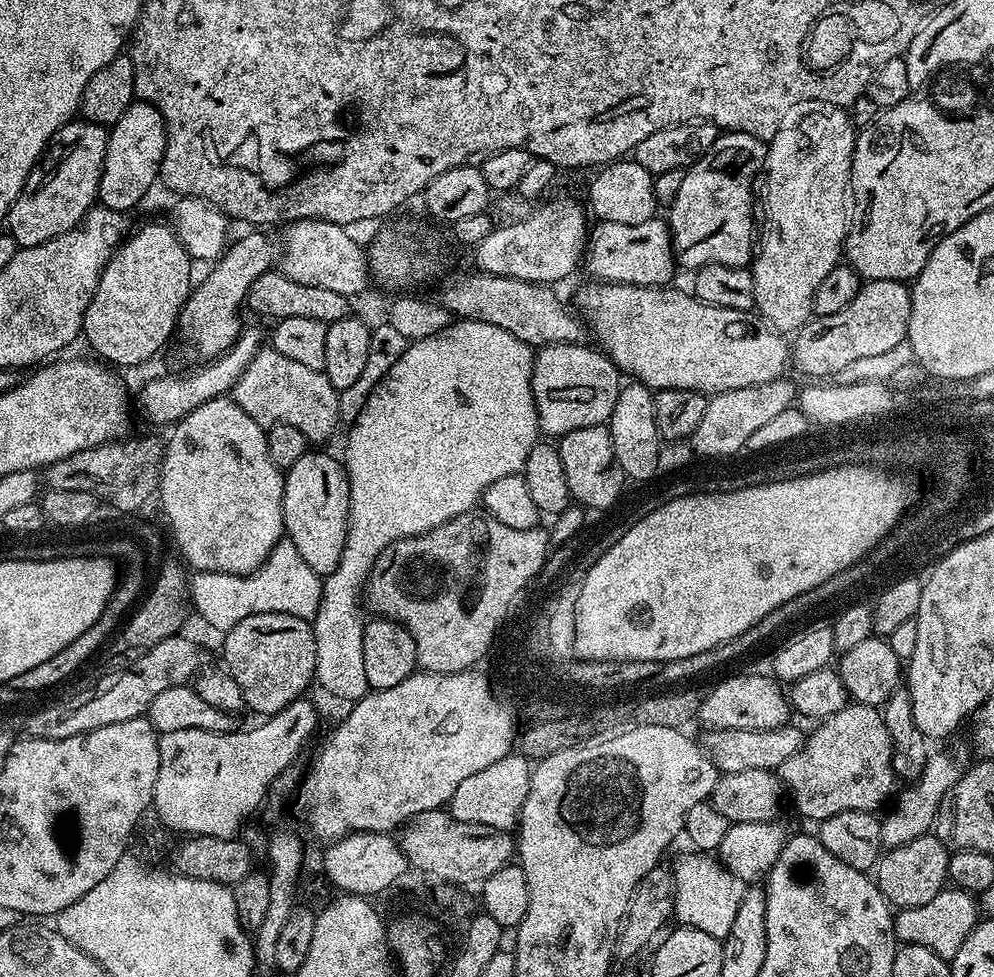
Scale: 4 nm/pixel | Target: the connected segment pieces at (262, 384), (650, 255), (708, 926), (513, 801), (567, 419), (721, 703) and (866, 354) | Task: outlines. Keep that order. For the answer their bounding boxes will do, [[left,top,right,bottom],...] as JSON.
[[230,346,341,442],[582,216,676,288],[671,850,745,941],[450,754,532,829],[532,344,622,438],[698,676,790,730],[790,280,910,378]]

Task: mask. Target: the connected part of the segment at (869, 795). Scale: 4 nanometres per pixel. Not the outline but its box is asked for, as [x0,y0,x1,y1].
[778,702,898,822]

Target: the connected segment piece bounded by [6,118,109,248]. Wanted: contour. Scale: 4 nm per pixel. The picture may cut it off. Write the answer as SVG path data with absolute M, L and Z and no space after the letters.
M82 118L68 121L59 129L58 140L71 144L56 170L46 182L37 187L35 179L30 178L8 212L7 231L15 238L17 247L29 248L45 244L83 223L99 197L108 133L103 125L90 123Z

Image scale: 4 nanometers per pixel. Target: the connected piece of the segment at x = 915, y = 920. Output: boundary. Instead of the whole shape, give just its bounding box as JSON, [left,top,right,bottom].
[894,886,978,961]

